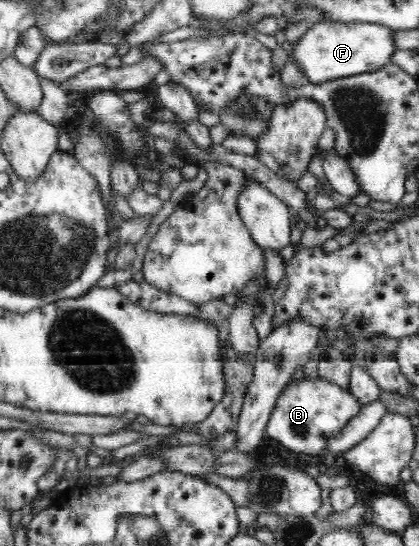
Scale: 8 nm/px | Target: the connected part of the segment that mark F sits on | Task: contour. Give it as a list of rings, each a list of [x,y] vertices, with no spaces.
[[[331,20],[313,24],[292,47],[289,60],[296,61],[309,82],[314,84],[380,70],[382,66],[391,63],[390,58],[397,49],[394,45],[394,30],[390,27],[370,22]]]

